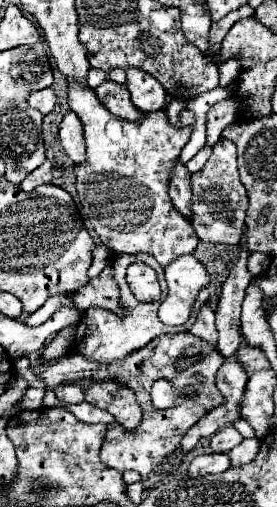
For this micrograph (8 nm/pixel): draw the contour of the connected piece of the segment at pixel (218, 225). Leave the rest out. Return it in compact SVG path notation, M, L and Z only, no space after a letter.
M221 138L207 164L191 176L193 186L193 228L197 236L205 242L215 244L239 244L245 228L245 212L249 206L247 190L243 190L243 184L239 180L237 172L237 152L235 144L231 140Z

